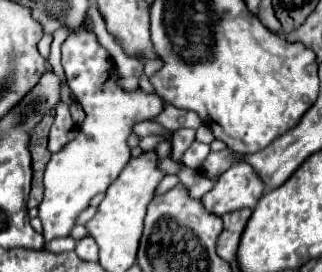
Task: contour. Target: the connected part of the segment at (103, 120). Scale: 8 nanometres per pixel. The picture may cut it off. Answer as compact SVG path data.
M88 23L78 27L62 43L62 67L66 83L72 89L74 101L82 105L86 119L78 127L76 139L66 143L46 165L44 199L38 207L38 217L44 225L44 241L68 237L76 223L76 215L84 211L94 195L106 191L110 183L130 161L128 137L140 121L150 121L164 109L164 99L142 89L126 91L118 85L120 75L110 53L98 43L98 37Z

